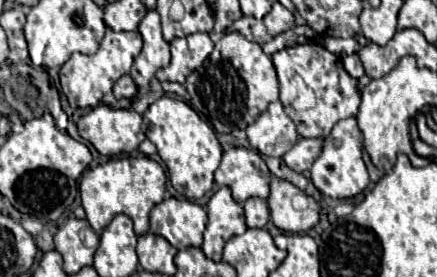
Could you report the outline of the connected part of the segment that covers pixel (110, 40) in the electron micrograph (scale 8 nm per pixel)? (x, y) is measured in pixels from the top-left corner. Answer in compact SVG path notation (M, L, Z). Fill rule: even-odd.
M106 28L104 40L96 54L92 54L92 56L86 56L80 52L72 54L72 58L60 68L60 86L62 86L62 92L68 98L70 106L72 108L98 106L102 96L112 92L112 86L116 84L116 80L130 72L130 66L132 66L134 58L140 54L140 50L142 50L142 38L138 32L114 32L114 30Z

